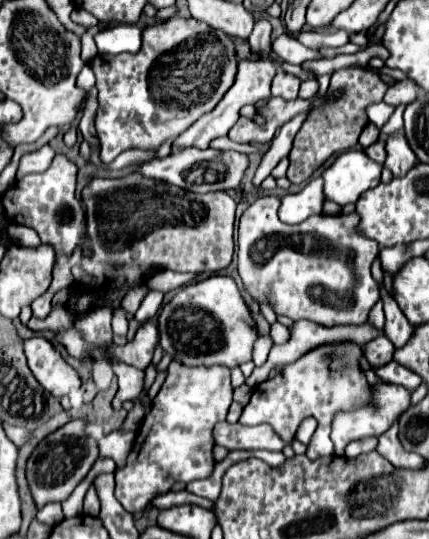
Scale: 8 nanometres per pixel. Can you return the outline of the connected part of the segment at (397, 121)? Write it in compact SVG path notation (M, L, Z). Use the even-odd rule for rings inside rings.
M399 105L395 108L391 118L381 129L381 133L389 135L403 129L403 112L405 111L405 108L405 105Z

